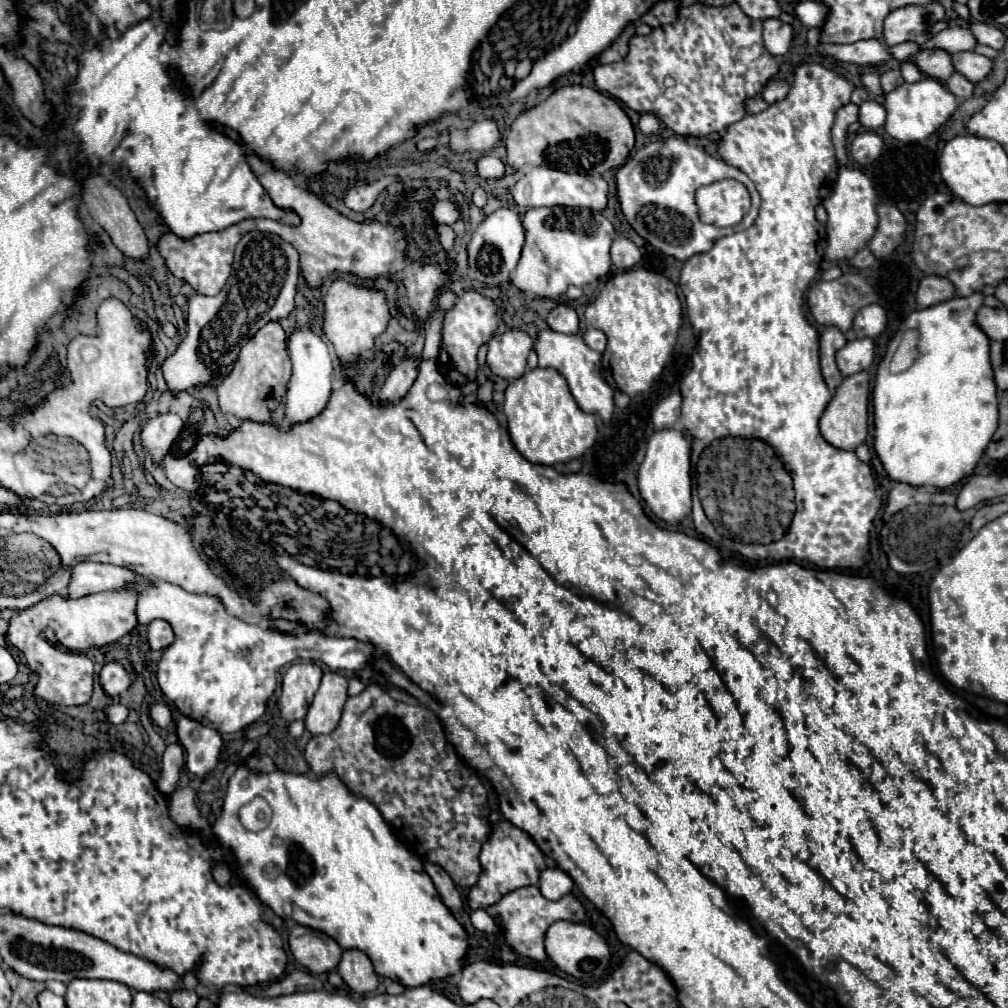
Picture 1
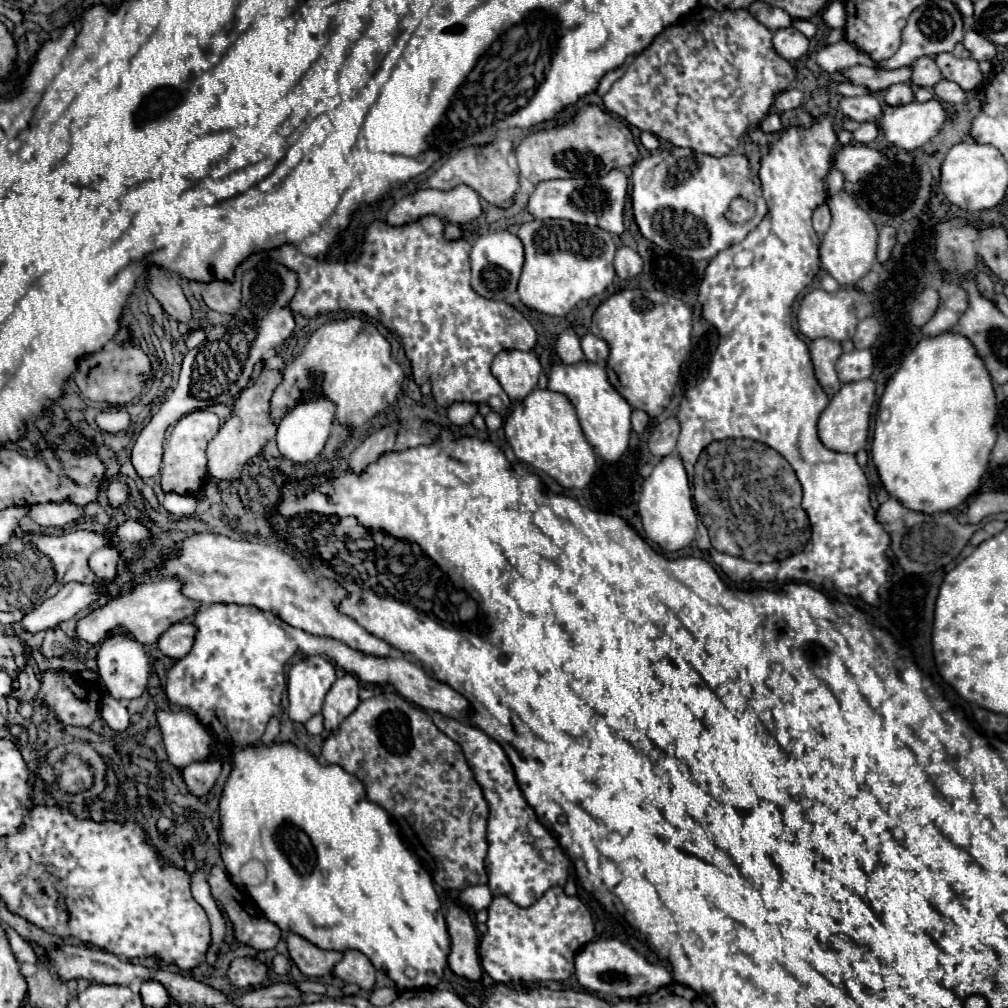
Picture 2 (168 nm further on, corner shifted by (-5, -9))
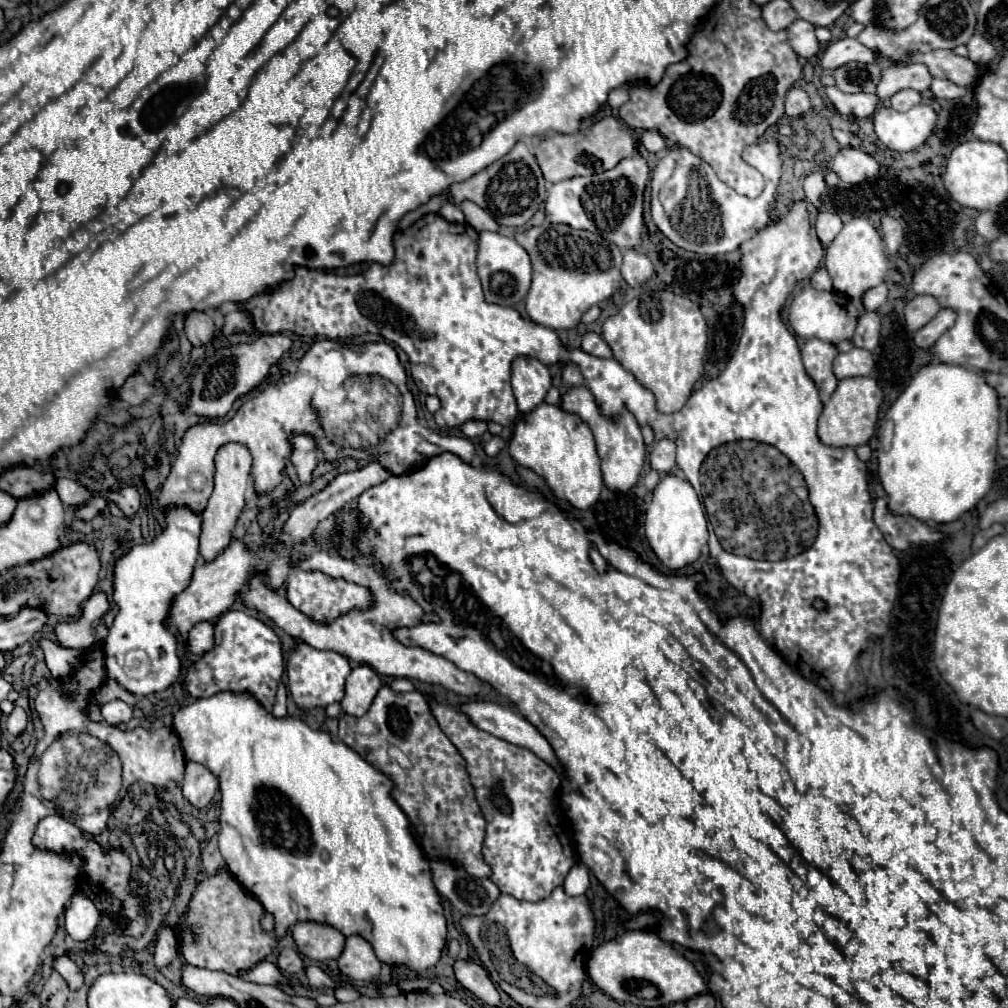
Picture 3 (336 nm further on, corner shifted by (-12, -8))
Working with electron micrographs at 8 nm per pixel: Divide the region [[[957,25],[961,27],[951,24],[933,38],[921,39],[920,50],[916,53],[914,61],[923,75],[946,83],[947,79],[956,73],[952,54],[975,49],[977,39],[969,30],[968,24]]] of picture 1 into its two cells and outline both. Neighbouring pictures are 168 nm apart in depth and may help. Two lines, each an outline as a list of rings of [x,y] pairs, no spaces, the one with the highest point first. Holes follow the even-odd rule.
[[[951,24],[933,38],[923,38],[920,41],[920,49],[939,48],[949,51],[951,54],[962,53],[962,51],[972,51],[977,45],[975,35],[969,30],[968,24],[957,24],[961,27],[954,27]]]
[[[920,49],[916,53],[914,61],[923,75],[933,77],[933,79],[944,83],[947,82],[947,79],[953,73],[956,73],[953,66],[952,54],[949,51],[945,51],[945,49]]]

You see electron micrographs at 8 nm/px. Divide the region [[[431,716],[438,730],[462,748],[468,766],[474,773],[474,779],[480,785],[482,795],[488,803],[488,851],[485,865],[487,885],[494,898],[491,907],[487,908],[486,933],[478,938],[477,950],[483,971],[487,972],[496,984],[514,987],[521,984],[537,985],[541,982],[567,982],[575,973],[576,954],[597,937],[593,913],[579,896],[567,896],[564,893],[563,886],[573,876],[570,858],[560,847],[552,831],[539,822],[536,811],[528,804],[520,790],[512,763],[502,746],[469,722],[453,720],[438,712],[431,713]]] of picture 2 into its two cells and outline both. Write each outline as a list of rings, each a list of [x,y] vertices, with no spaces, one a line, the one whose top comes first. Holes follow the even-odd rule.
[[[438,712],[431,713],[431,716],[438,730],[462,748],[474,779],[488,803],[488,851],[485,858],[488,887],[494,896],[506,896],[516,907],[532,907],[550,888],[563,887],[572,878],[570,858],[560,847],[552,831],[539,822],[536,811],[528,804],[502,746],[469,722],[453,720]]]
[[[561,886],[550,888],[529,908],[516,907],[506,896],[494,896],[491,907],[487,909],[487,930],[484,935],[479,936],[477,950],[483,971],[496,984],[515,987],[521,984],[537,985],[541,982],[567,982],[575,973],[576,954],[597,937],[593,913],[579,896],[567,896]]]

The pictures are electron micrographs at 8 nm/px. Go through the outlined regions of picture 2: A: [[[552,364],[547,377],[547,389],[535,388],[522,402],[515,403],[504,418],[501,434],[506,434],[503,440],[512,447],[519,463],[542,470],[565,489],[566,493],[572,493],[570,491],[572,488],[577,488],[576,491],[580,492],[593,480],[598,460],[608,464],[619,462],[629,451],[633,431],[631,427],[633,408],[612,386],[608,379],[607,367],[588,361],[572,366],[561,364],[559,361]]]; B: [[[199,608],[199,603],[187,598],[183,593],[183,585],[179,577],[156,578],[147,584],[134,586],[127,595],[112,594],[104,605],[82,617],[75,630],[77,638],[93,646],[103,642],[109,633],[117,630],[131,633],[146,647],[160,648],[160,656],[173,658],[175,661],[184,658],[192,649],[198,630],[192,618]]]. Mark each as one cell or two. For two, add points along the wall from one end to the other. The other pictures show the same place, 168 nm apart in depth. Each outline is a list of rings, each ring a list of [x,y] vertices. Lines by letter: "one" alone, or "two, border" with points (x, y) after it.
A: two, border (546, 389), (558, 391), (569, 401), (575, 410), (583, 435), (598, 459)
B: two, border (191, 620), (185, 619), (174, 623), (156, 641), (155, 646)

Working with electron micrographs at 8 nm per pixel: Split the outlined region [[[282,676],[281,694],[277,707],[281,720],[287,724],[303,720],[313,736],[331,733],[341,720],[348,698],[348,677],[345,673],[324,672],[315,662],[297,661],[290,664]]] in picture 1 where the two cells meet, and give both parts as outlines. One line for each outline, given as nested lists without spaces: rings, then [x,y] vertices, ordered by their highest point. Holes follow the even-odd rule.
[[[297,661],[282,676],[277,707],[287,724],[303,720],[324,672],[315,662]]]
[[[340,672],[323,674],[318,691],[303,719],[306,730],[313,736],[334,731],[341,720],[347,698],[347,675]]]

